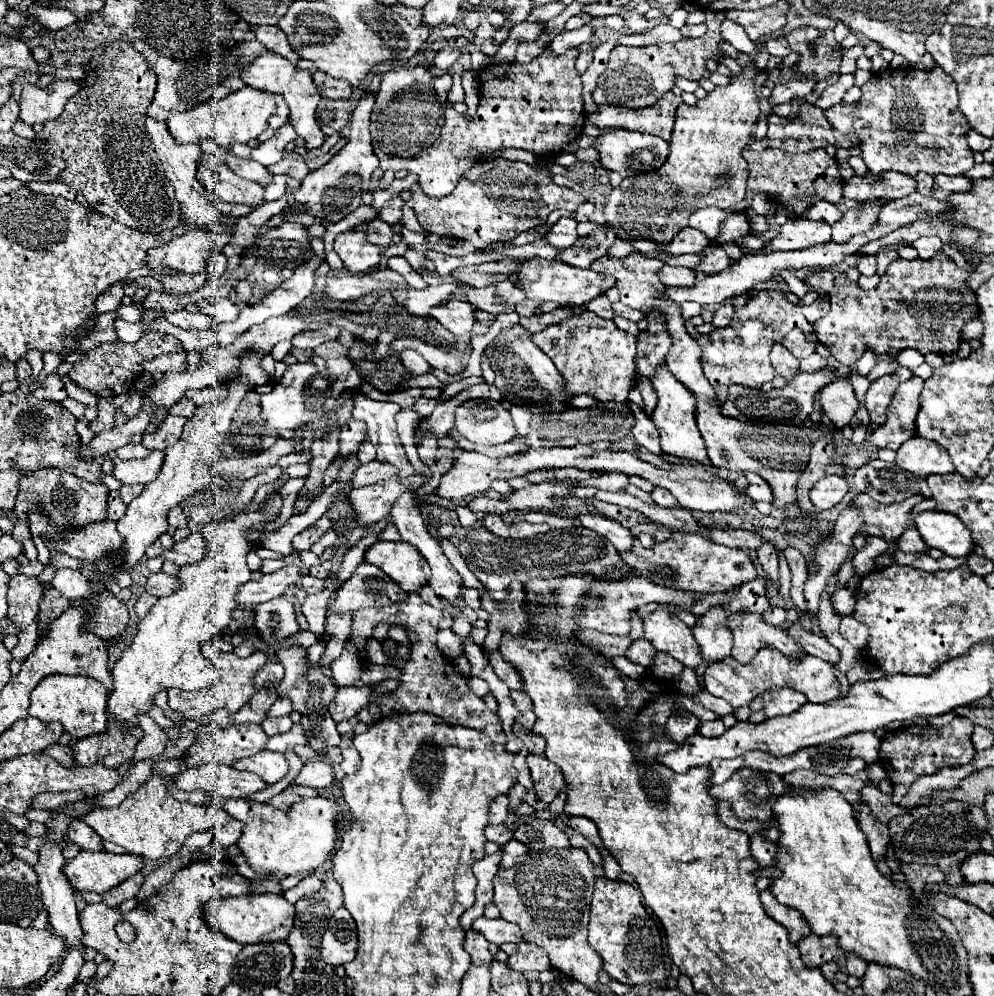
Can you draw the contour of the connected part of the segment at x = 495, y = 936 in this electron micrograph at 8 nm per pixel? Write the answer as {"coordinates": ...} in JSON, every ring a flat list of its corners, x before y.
{"coordinates":[[479,917,475,919,473,927,485,935,485,939,489,943,495,945,503,945,503,943,519,943,523,939,523,933,519,931,519,927,515,923,509,923,505,919,487,919,487,917]]}

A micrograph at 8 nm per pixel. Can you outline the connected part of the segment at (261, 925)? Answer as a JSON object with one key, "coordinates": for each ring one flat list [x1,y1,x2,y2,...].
{"coordinates":[[263,893,263,895,241,895,241,897,227,897,227,899,209,899,203,905,205,921,213,927,213,931,219,931,221,935,227,935,229,939,249,945,249,943,269,943,287,939,293,929,295,919,295,905,287,903,283,895,275,893]]}

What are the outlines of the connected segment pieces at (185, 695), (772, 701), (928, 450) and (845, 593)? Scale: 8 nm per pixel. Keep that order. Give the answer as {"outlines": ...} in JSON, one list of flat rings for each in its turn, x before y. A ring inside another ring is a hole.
{"outlines":[[[205,641,201,645,201,653,207,657,207,661,211,663,211,667,215,667,215,683,207,689,201,691,183,691,183,689,169,689,167,697,169,697,169,707,183,713,187,719,199,719,205,715,215,715,217,723,227,723,229,717,233,713,237,713,253,695,255,689,251,685,251,679,255,675,255,671,259,667,263,667,267,663,265,653,257,651,247,659,239,659,235,653,221,653,211,641]],[[775,687,771,691,763,693,763,701,765,701,765,717,777,717,777,715,791,715,795,711,799,711,799,707,803,707,807,703,807,697,801,695,799,691,791,691,791,689,783,689,783,687]],[[913,437,905,441,903,447,899,447,897,451,895,465,917,477,945,475,955,471,947,451,935,441,927,441,923,437]],[[837,589,833,595,835,611,843,616,851,615,853,607,855,607,855,599,851,597,849,589]]]}

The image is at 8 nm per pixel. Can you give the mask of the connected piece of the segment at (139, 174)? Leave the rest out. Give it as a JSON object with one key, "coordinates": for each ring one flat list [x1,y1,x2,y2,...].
{"coordinates":[[109,47,85,63,83,69,85,77,77,81,79,91,67,101,65,111,55,121,43,125,43,131,33,139,35,145,65,161,59,181,81,193,95,211,137,231,161,235,163,231,175,229,179,225,179,201,175,199,175,191,165,177,163,165,159,163,145,129,145,111,153,101,157,75,147,65,143,55,133,47]]}

